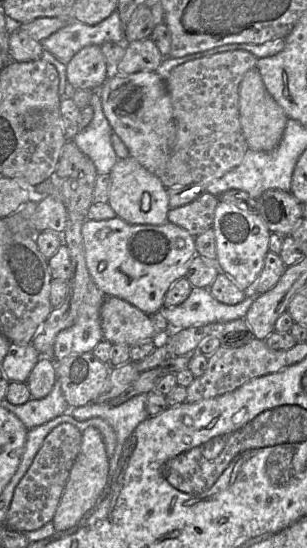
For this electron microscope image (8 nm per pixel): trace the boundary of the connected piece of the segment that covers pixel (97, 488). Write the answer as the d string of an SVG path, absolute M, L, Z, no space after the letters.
M87 427L81 434L79 453L70 471L63 495L53 516L55 531L64 531L73 527L83 515L96 506L109 489L109 458L103 436L93 427Z

